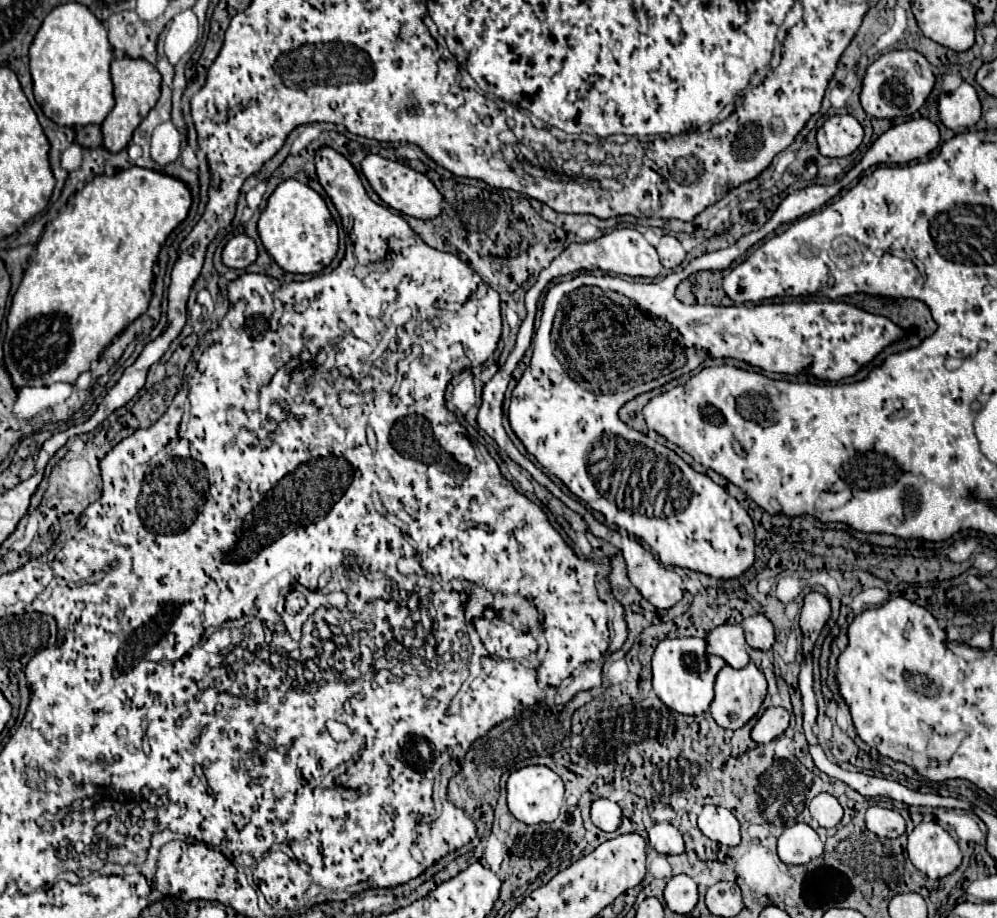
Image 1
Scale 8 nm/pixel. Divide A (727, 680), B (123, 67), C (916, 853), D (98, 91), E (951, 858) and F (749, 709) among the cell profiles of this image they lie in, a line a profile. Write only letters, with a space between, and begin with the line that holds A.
A F
B
C E
D

